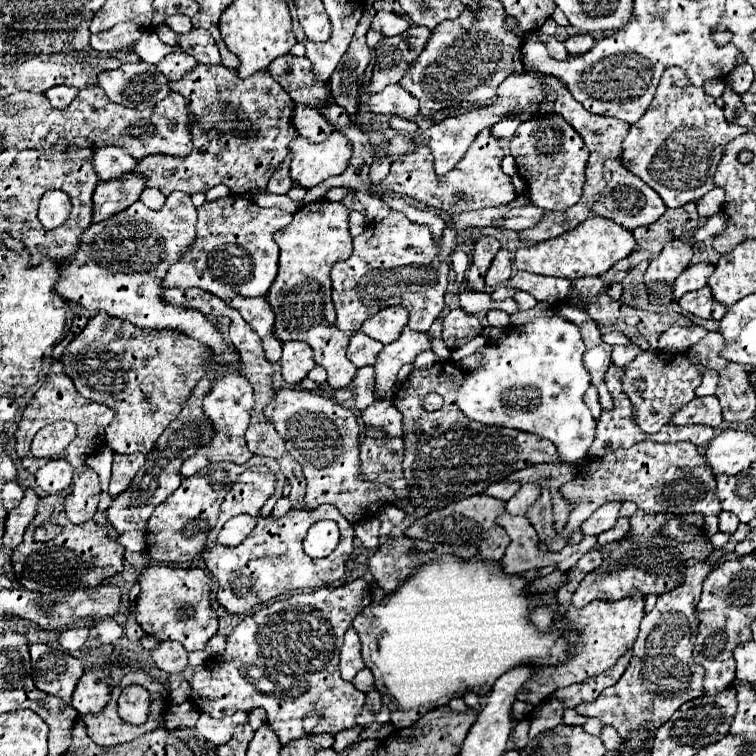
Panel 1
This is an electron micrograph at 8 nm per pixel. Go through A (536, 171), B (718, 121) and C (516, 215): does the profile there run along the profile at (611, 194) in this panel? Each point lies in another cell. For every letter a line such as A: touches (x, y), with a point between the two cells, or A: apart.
A: touches (585, 165)
B: touches (637, 175)
C: touches (535, 225)

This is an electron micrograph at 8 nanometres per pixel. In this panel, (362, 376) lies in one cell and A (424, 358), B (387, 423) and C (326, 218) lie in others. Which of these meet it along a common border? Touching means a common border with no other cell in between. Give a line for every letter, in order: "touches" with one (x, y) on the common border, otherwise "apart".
A: apart
B: touches (368, 406)
C: touches (354, 377)

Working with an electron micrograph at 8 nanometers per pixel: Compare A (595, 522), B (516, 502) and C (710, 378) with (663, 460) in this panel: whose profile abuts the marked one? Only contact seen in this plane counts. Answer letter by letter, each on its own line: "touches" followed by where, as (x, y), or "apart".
A: touches (601, 507)
B: touches (533, 503)
C: apart

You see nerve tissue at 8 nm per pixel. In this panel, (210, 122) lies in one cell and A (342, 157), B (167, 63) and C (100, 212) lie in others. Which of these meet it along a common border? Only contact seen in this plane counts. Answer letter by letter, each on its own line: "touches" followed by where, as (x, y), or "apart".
A: touches (290, 142)
B: touches (183, 73)
C: touches (142, 175)

